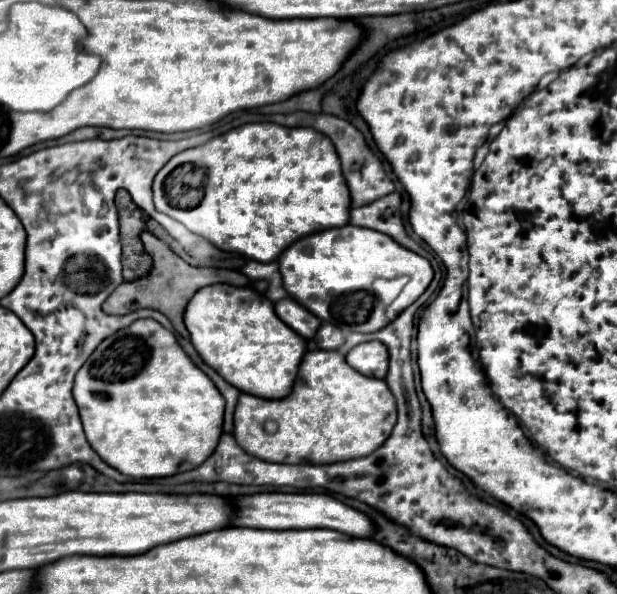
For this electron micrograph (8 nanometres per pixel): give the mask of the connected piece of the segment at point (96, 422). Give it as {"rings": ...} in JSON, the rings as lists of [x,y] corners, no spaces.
{"rings":[[[136,320],[134,324],[130,324],[128,328],[112,334],[110,338],[106,338],[94,352],[92,356],[86,360],[86,364],[80,368],[80,372],[76,374],[76,382],[74,382],[74,400],[80,408],[80,418],[84,424],[84,432],[86,438],[90,442],[90,446],[96,450],[96,454],[112,468],[116,468],[118,472],[132,476],[132,478],[164,478],[164,476],[174,476],[178,472],[188,472],[196,466],[200,466],[210,454],[212,450],[216,450],[216,442],[220,440],[222,434],[222,424],[224,424],[224,398],[222,394],[216,390],[214,382],[186,356],[186,352],[182,350],[182,346],[178,344],[176,336],[166,330],[162,324],[158,324],[156,320]]]}

